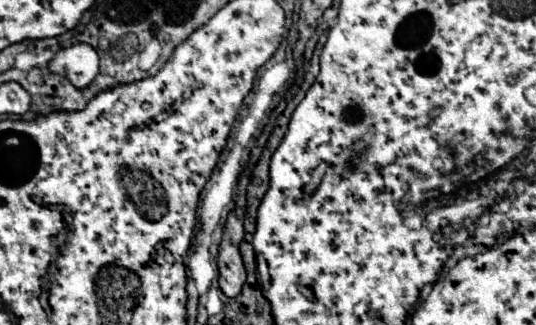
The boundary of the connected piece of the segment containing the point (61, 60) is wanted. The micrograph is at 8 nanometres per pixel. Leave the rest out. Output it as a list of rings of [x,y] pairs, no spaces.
[[[84,43],[58,49],[52,55],[52,73],[66,73],[76,89],[86,89],[98,73],[98,55],[90,45]]]

